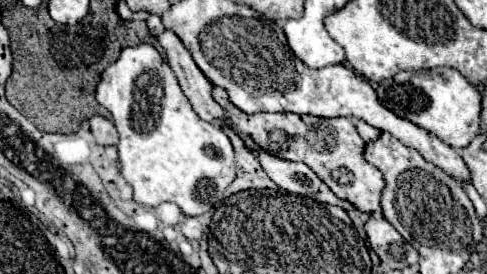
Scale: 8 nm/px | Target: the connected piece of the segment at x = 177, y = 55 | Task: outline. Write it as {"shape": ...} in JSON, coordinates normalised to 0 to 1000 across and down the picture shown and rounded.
{"shape":[[[339,109],[331,120],[322,146],[339,182],[343,226],[351,241],[351,255],[359,263],[368,314],[376,328],[376,343],[384,350],[384,365],[392,372],[392,394],[425,445],[437,445],[446,460],[458,460],[454,438],[454,394],[450,380],[441,380],[437,365],[437,299],[409,255],[409,241],[396,226],[388,182],[372,161],[372,146],[359,131],[359,117]]]}

